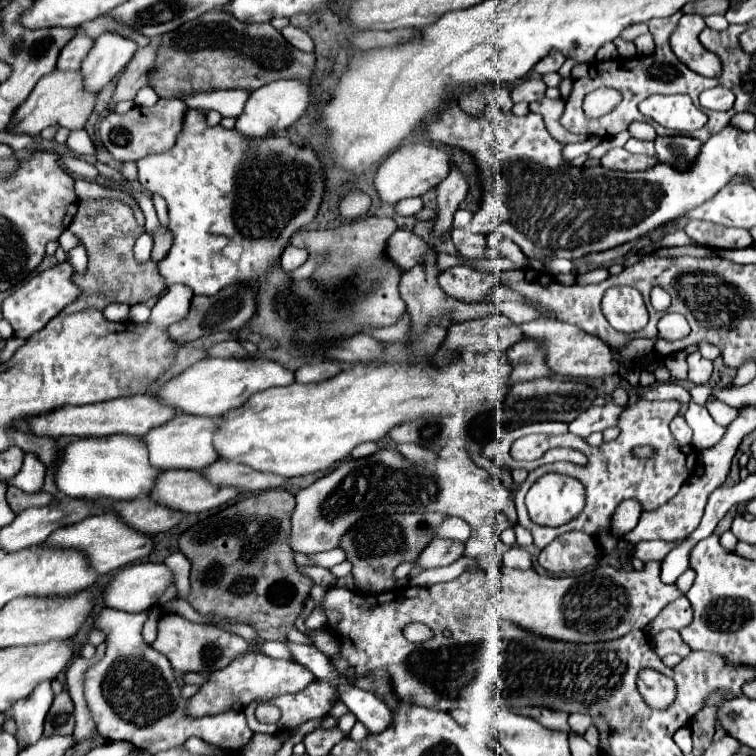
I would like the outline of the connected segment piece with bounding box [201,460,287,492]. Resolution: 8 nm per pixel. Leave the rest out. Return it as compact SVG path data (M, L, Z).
M217 460L217 462L213 462L213 466L209 466L201 472L215 484L231 484L231 486L243 488L245 492L279 488L281 484L287 482L285 476L257 472L257 470L251 470L249 466L241 466L241 464L235 464L229 460Z

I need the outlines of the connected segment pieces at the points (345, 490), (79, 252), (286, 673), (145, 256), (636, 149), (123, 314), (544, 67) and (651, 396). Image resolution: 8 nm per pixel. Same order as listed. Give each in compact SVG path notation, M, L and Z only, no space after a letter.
M379 450L379 454L373 454L371 458L343 460L333 472L305 490L299 490L291 518L291 548L303 554L333 550L353 524L363 516L375 514L441 512L463 518L471 528L479 528L497 510L505 512L513 522L517 520L507 486L491 472L477 468L467 452L457 452L457 456L449 460L437 458L433 466L419 464L419 468L407 458L403 458L401 468L401 458L403 456L397 450Z
M83 246L73 248L69 252L69 262L71 262L75 274L83 274L87 270L87 254L85 254L85 248Z
M249 652L247 656L239 658L239 662L233 662L233 666L227 666L227 670L219 670L213 676L209 676L209 682L201 686L201 690L189 700L189 714L191 716L219 714L233 708L245 708L255 700L271 700L279 694L297 694L305 690L313 680L315 676L297 662L275 660L265 654Z
M143 234L137 238L135 242L135 248L133 248L133 254L135 254L135 260L137 262L147 262L149 260L149 254L151 254L151 248L153 248L153 238L149 234Z
M631 138L631 140L625 144L625 150L631 152L631 154L647 154L647 156L655 156L653 142L641 142L641 140L635 140L635 138Z
M113 304L113 306L107 306L107 310L103 314L111 322L121 322L121 320L127 320L129 306L127 304Z
M551 50L543 60L539 60L537 64L535 64L535 70L539 72L539 74L547 74L547 72L557 72L559 68L561 68L561 64L565 62L565 56L563 54L559 54L557 50Z
M661 382L651 388L643 388L639 392L639 400L677 400L681 406L687 406L691 402L691 394L681 384Z

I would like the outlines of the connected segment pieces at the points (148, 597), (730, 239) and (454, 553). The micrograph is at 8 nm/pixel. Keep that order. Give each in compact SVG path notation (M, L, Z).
M131 564L111 580L105 592L109 608L125 612L143 612L157 604L159 596L173 586L173 572L165 564Z
M689 220L683 230L693 240L693 244L699 244L699 246L713 246L713 248L725 248L725 250L751 246L749 230L725 228L719 224L709 224L699 220Z
M435 538L419 556L417 566L421 568L439 568L439 566L449 566L455 560L463 556L463 542L453 542L445 538Z

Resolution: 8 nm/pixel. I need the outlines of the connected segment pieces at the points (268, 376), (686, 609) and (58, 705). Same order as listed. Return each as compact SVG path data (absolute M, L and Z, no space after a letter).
M205 358L183 374L169 380L157 394L161 402L175 406L179 412L197 416L221 416L237 406L243 406L253 394L273 386L289 386L295 382L295 372L269 358Z
M683 596L683 598L677 598L675 602L671 602L671 606L665 606L659 616L655 618L655 622L651 622L651 626L647 626L647 634L655 636L657 632L665 630L665 628L685 628L693 622L693 608L689 604L689 600Z
M63 690L59 696L55 696L53 706L47 714L45 720L45 732L43 736L53 736L53 734L71 734L75 726L73 718L73 702L69 694Z

